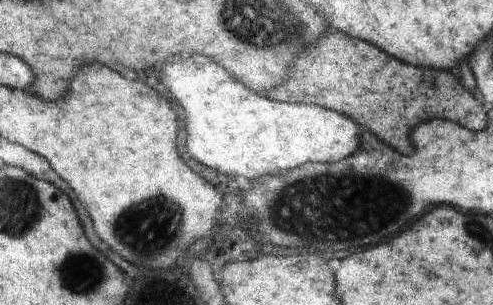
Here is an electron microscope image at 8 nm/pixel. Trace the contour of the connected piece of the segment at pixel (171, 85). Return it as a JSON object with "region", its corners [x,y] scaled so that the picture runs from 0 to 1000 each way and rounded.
{"region":[[[387,180],[383,193],[351,187],[343,213],[331,213],[331,272],[347,298],[347,311],[375,351],[383,384],[375,384],[379,416],[379,489],[387,515],[444,567],[456,574],[493,574],[501,587],[517,587],[529,574],[574,574],[586,554],[598,554],[627,528],[680,534],[712,502],[720,502],[732,475],[732,416],[712,390],[684,364],[667,364],[643,344],[590,344],[562,338],[538,318],[517,311],[485,266],[477,266],[452,220],[444,220],[432,193]]]}

